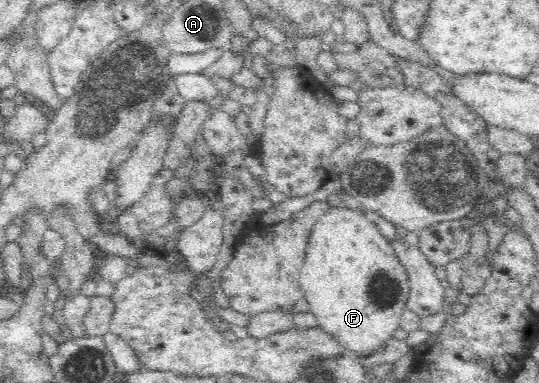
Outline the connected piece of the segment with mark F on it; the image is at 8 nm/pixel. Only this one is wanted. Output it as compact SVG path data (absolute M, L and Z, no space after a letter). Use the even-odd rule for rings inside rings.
M332 207L324 216L321 216L311 232L305 261L299 272L299 281L302 292L304 293L303 300L307 301L310 305L310 312L316 317L318 329L324 331L332 340L336 341L337 344L341 346L340 351L350 354L356 352L358 357L369 357L378 354L385 348L388 342L394 338L394 332L400 328L402 322L400 316L402 316L402 313L404 313L406 309L404 306L407 304L409 294L408 277L406 276L402 263L400 263L400 260L396 257L394 249L390 246L390 243L388 243L388 239L382 236L382 234L378 232L378 229L376 229L376 226L370 221L370 215L365 216L358 210L344 209L344 207Z

